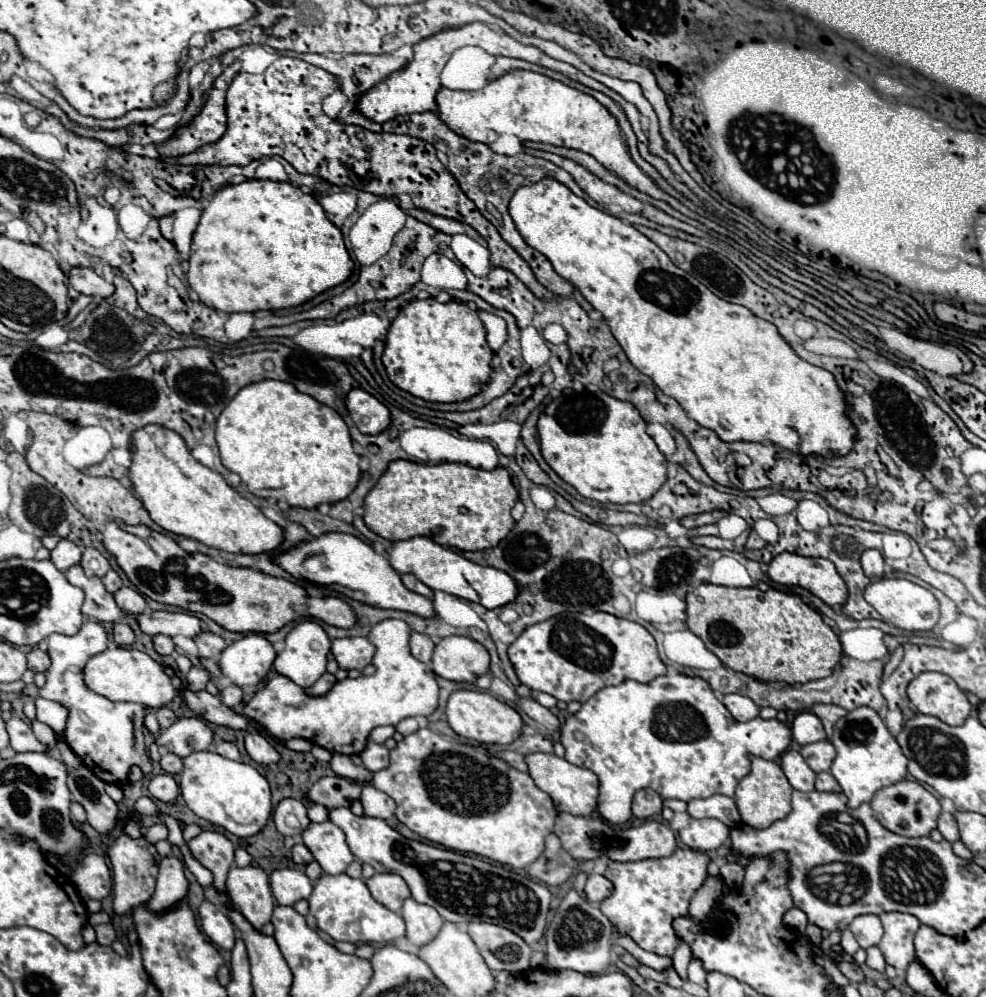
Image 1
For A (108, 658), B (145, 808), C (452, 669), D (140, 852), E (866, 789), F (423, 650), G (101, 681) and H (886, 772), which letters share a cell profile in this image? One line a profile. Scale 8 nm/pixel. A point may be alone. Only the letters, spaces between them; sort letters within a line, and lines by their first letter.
A G
B
C
D
E H
F

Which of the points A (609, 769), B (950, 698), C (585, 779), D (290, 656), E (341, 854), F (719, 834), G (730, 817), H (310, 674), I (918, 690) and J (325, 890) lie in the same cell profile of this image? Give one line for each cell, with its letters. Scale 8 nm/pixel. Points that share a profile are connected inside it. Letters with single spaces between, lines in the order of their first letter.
A
B I
C
D H
E
F
G
J

